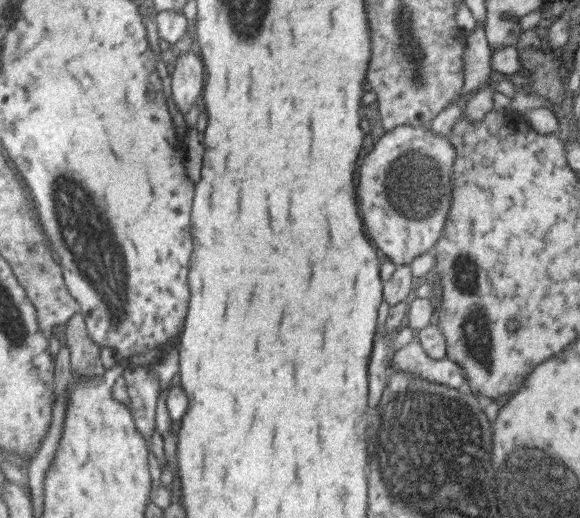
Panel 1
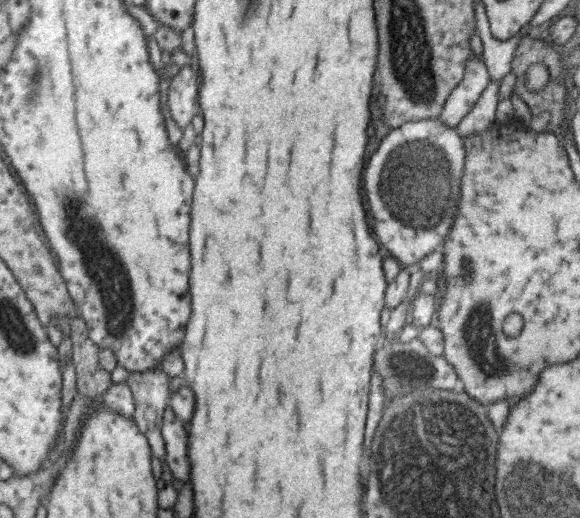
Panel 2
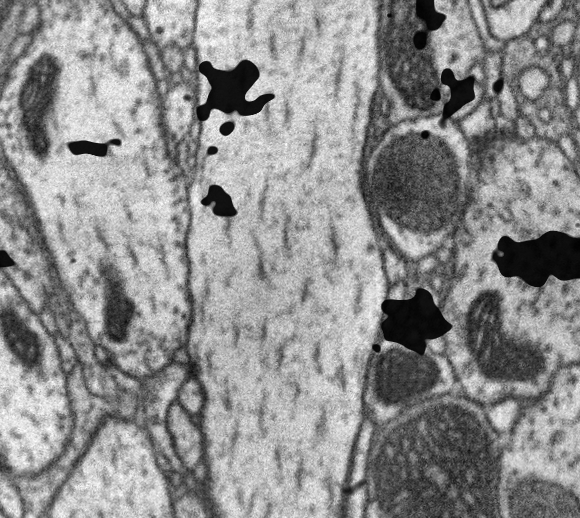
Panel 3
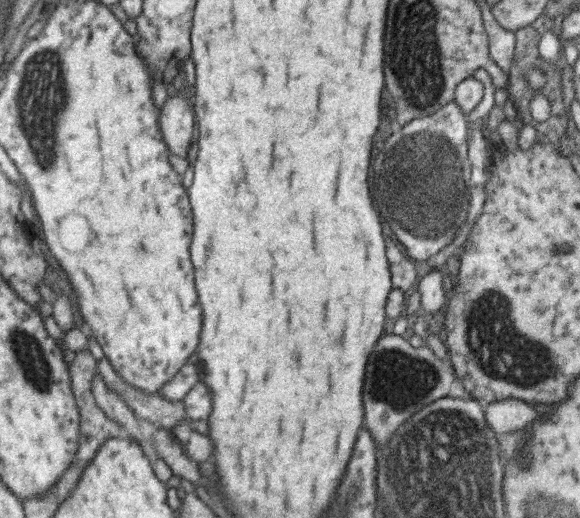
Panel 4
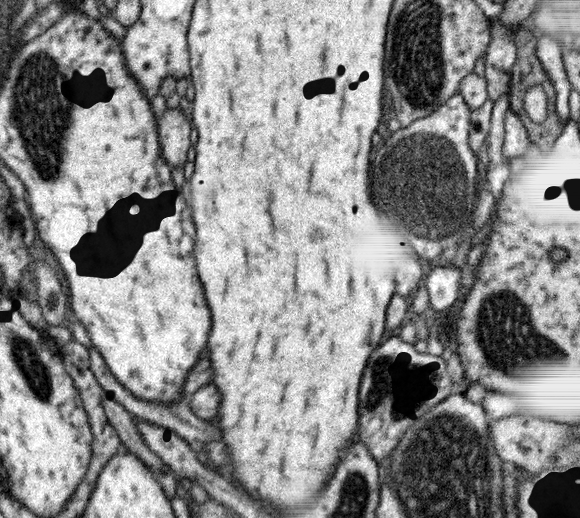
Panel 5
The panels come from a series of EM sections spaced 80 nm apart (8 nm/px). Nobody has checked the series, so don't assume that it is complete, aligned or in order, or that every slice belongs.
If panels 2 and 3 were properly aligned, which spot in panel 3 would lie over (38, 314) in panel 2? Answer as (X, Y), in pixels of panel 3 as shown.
(36, 312)

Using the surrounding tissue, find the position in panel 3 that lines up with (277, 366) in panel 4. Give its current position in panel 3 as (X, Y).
(276, 366)

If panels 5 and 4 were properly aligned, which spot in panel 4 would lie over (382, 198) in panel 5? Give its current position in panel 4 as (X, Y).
(385, 201)

